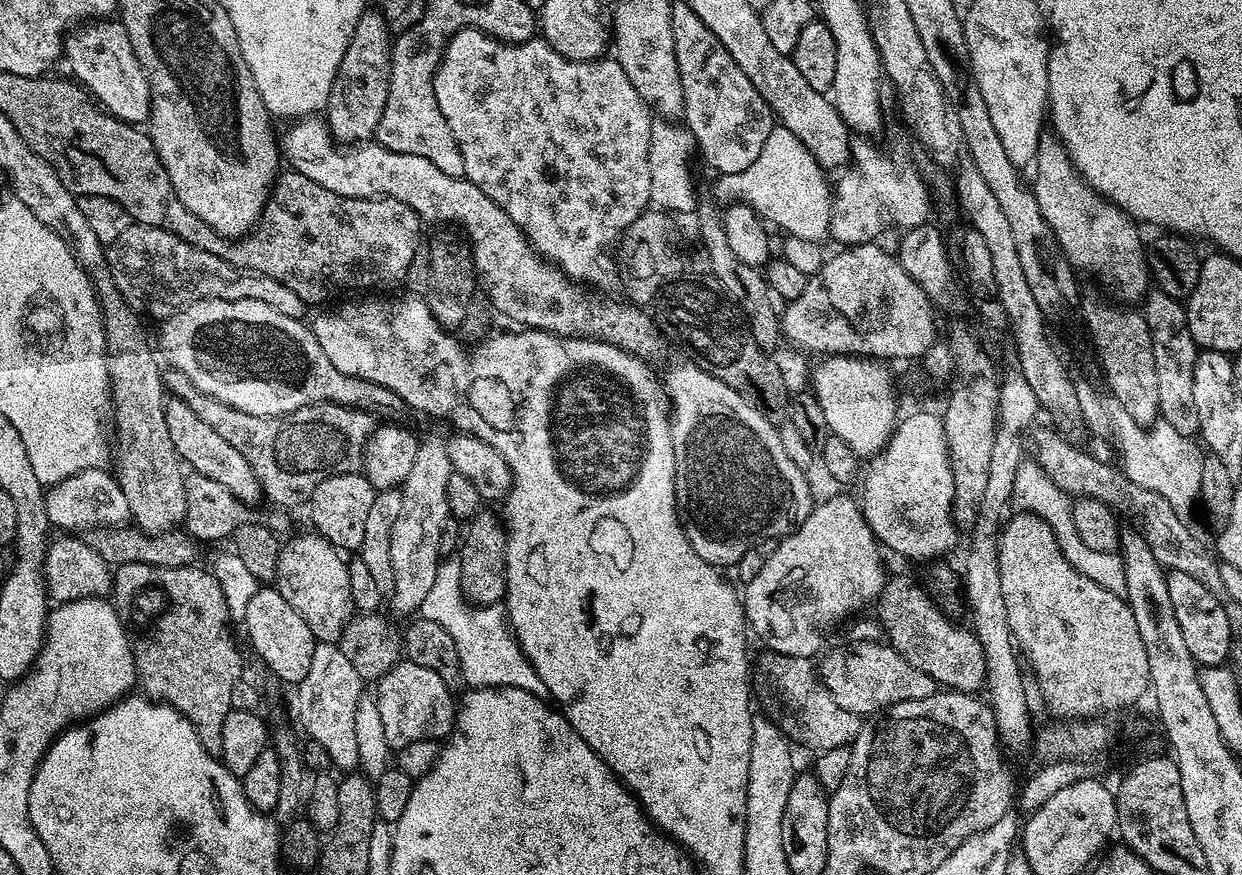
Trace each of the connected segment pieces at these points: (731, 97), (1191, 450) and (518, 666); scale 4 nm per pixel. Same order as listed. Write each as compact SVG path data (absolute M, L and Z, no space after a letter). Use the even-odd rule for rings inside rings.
M673 7L672 33L684 95L682 120L692 131L701 158L720 176L746 170L762 154L762 146L770 138L774 127L772 109L762 94L754 90L754 82L742 74L742 66L738 66L692 8Z
M1117 411L1115 415L1116 417L1112 420L1112 432L1116 435L1116 442L1120 446L1120 454L1124 458L1122 472L1127 483L1129 485L1136 484L1132 486L1166 498L1166 502L1170 502L1170 506L1174 506L1177 514L1185 518L1191 517L1192 507L1196 508L1200 499L1199 487L1202 483L1203 455L1202 450L1195 444L1197 441L1193 437L1183 437L1182 434L1178 434L1170 422L1161 418L1157 419L1155 424L1145 426L1134 422L1134 418L1130 418L1124 412Z
M441 562L436 571L434 586L422 602L419 615L438 622L454 640L457 646L459 675L464 675L468 686L476 688L517 688L544 698L548 696L542 678L534 666L525 660L520 645L517 644L508 627L508 613L503 603L473 606L469 604L462 590L459 563Z

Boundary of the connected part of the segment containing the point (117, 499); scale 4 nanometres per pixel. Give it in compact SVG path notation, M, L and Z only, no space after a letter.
M87 468L67 480L51 485L44 498L44 509L49 525L55 529L58 527L68 528L64 530L87 530L101 526L124 526L130 520L126 494L122 494L115 475L104 468Z

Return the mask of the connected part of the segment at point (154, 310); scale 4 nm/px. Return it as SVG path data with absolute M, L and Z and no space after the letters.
M133 222L124 233L118 234L114 243L107 245L106 255L108 269L114 278L116 288L124 295L125 302L145 317L148 315L167 318L188 304L197 304L200 300L253 300L266 302L266 306L278 310L278 314L286 314L295 320L305 315L303 313L306 311L304 300L298 298L298 294L294 294L290 286L282 286L282 282L274 282L274 278L266 278L266 274L250 272L246 268L236 268L230 262L206 250L198 250L198 246L190 246L190 242L161 228Z

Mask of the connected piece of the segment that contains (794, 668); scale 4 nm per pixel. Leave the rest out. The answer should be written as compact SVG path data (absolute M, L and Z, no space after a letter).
M769 650L764 654L764 672L769 682L780 691L781 698L792 707L793 714L801 716L805 742L812 748L818 748L821 753L851 745L856 733L860 731L861 717L842 710L842 706L834 702L834 698L821 684L813 661Z

